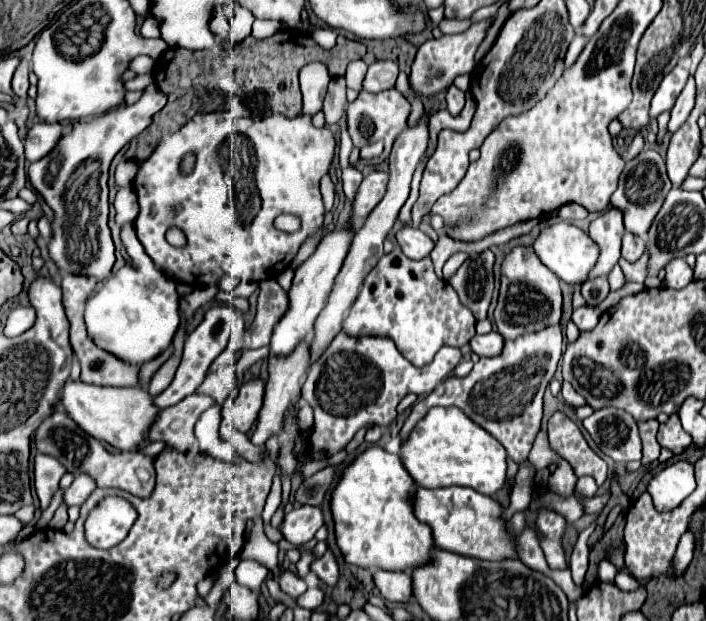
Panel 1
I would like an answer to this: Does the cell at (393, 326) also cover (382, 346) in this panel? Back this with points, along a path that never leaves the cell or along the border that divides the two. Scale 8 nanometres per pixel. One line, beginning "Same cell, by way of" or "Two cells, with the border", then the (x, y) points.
Two cells, with the border (343, 330), (347, 334), (356, 337), (388, 336), (395, 342), (397, 350), (411, 364), (418, 367), (428, 366), (433, 361), (435, 354), (444, 346)

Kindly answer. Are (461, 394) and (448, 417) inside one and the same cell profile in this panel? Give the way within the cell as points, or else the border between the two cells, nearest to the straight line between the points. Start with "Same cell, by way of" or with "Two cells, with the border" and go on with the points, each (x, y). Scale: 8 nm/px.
Two cells, with the border (401, 441), (407, 439), (415, 424), (435, 406), (459, 407), (475, 424), (487, 430), (491, 436), (498, 440)

